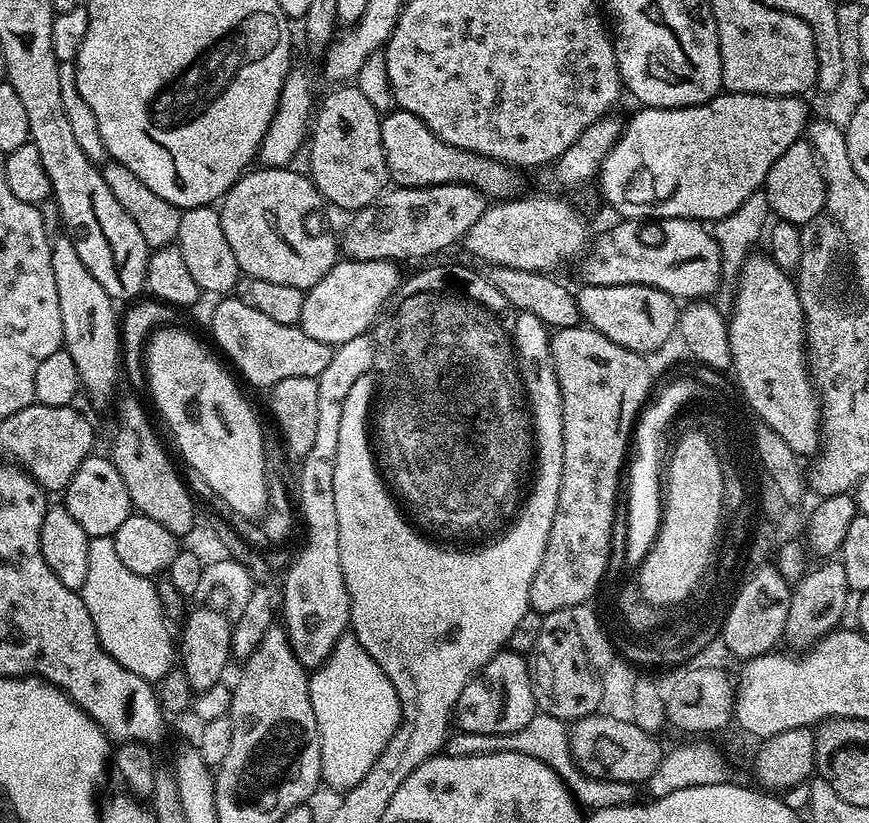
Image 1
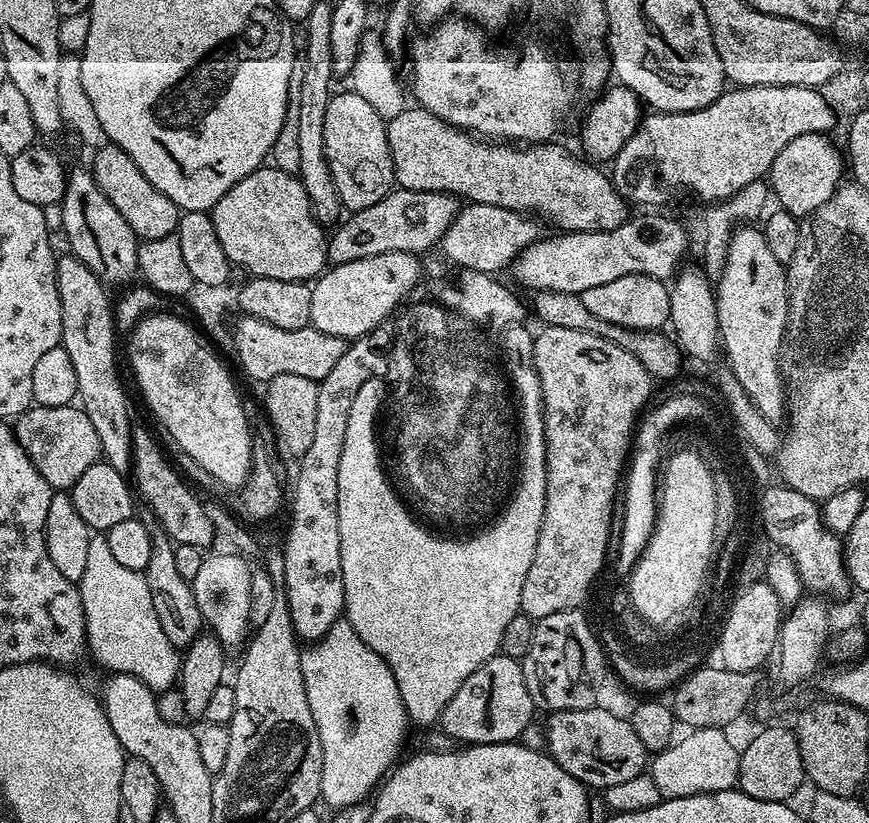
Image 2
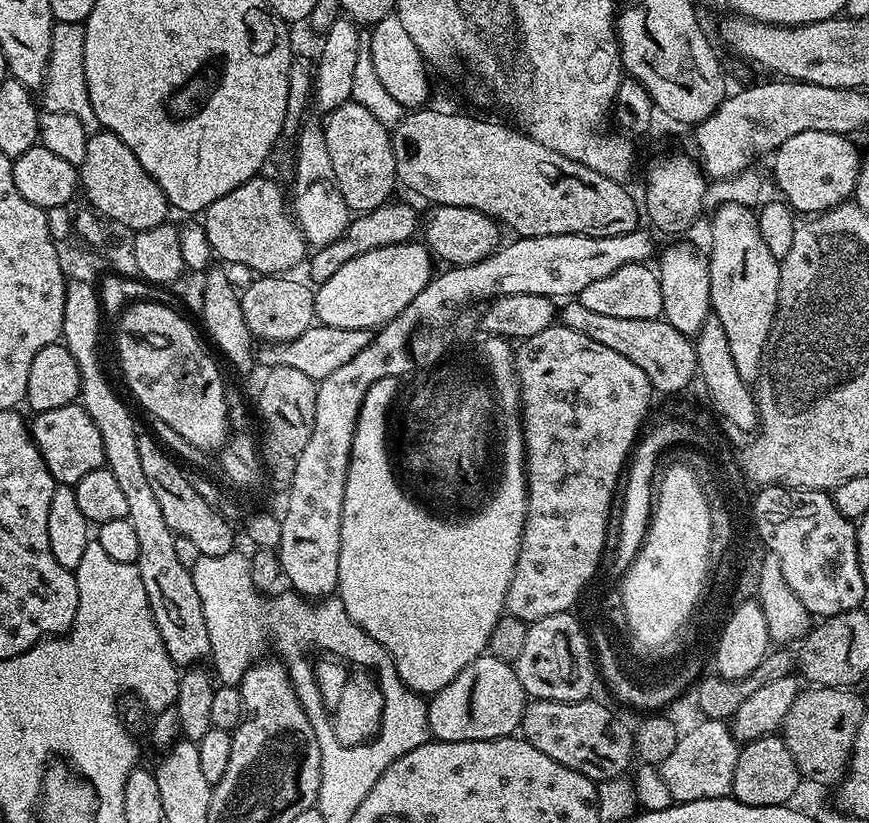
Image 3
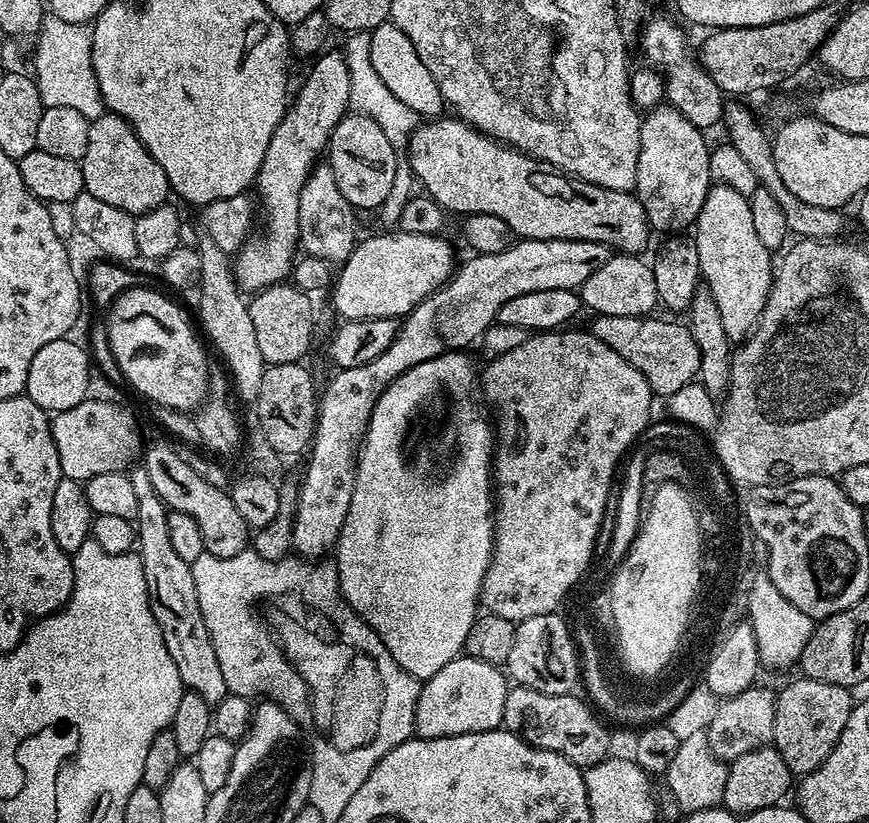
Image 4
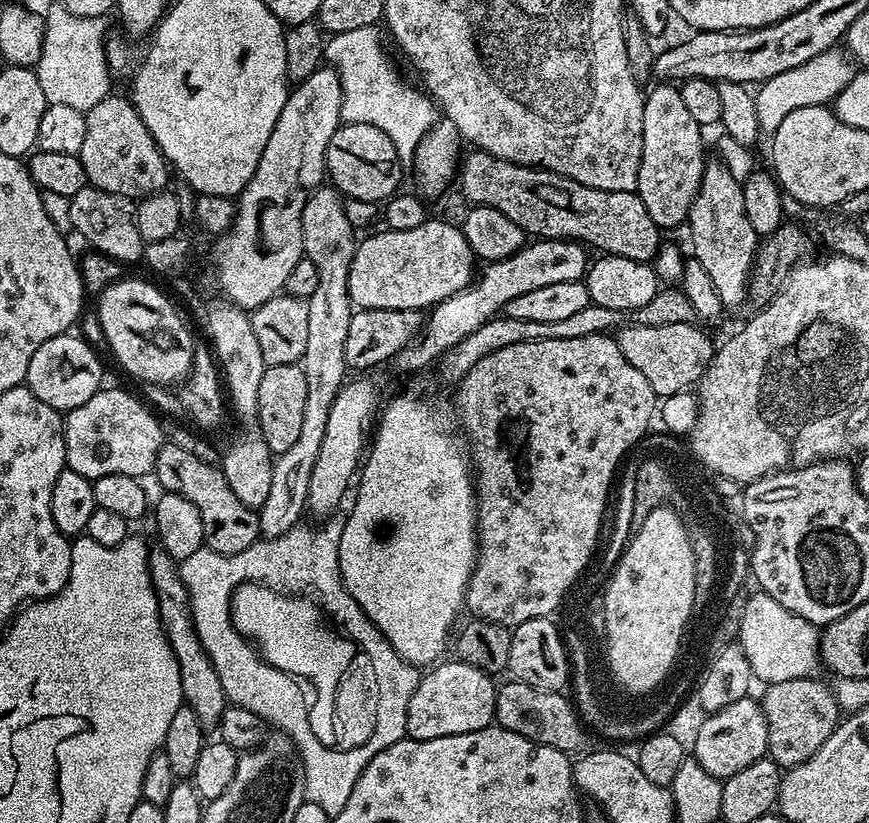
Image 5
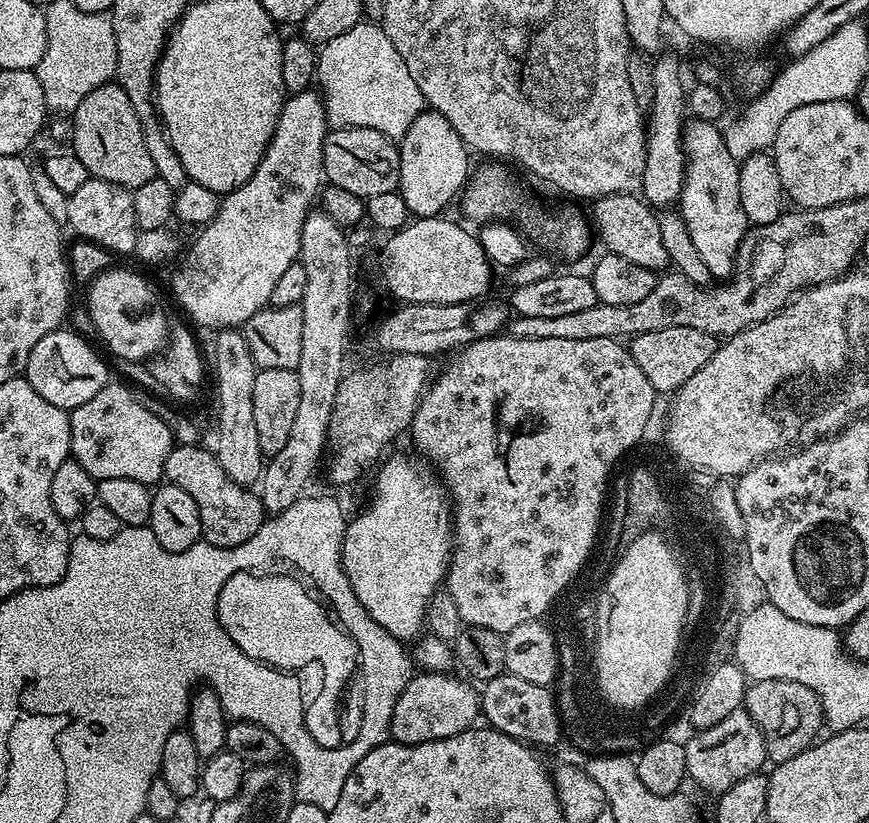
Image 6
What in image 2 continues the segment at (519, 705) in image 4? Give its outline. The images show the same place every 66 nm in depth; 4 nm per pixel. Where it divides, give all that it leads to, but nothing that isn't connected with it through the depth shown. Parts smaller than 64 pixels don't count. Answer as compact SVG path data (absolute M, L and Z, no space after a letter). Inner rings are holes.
M593 706L582 710L554 712L547 718L548 725L544 724L542 729L543 743L546 745L548 755L554 758L554 762L558 762L558 766L562 766L562 770L566 770L566 774L578 778L589 789L605 790L618 786L619 783L644 774L649 767L650 754L646 746L642 746L638 734L634 734L631 719L606 713L605 710Z

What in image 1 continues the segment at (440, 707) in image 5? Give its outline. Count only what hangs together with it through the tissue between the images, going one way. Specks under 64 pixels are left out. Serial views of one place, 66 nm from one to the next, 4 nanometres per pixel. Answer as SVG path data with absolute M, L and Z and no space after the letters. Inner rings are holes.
M501 650L462 690L454 709L454 724L470 734L504 735L521 730L537 712L528 660L519 652Z

